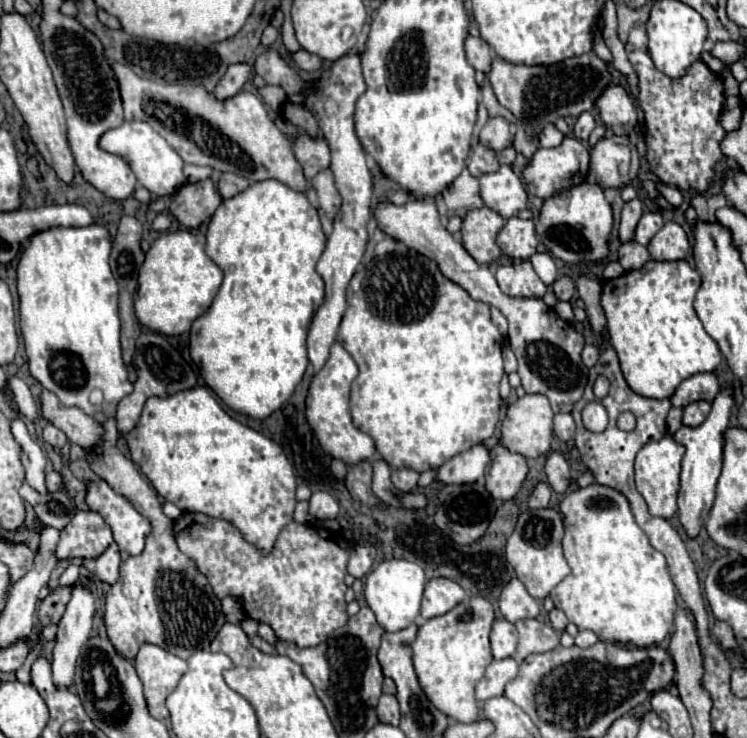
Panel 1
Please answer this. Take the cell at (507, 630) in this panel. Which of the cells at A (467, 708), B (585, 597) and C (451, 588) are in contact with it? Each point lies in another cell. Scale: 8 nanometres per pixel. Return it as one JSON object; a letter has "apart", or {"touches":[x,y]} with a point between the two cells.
{"A":{"touches":[489,639]},"B":"apart","C":"apart"}

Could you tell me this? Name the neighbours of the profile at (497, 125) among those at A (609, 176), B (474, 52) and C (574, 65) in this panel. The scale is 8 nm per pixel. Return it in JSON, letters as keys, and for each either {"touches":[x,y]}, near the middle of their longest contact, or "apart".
{"A":"apart","B":"apart","C":{"touches":[513,134]}}

